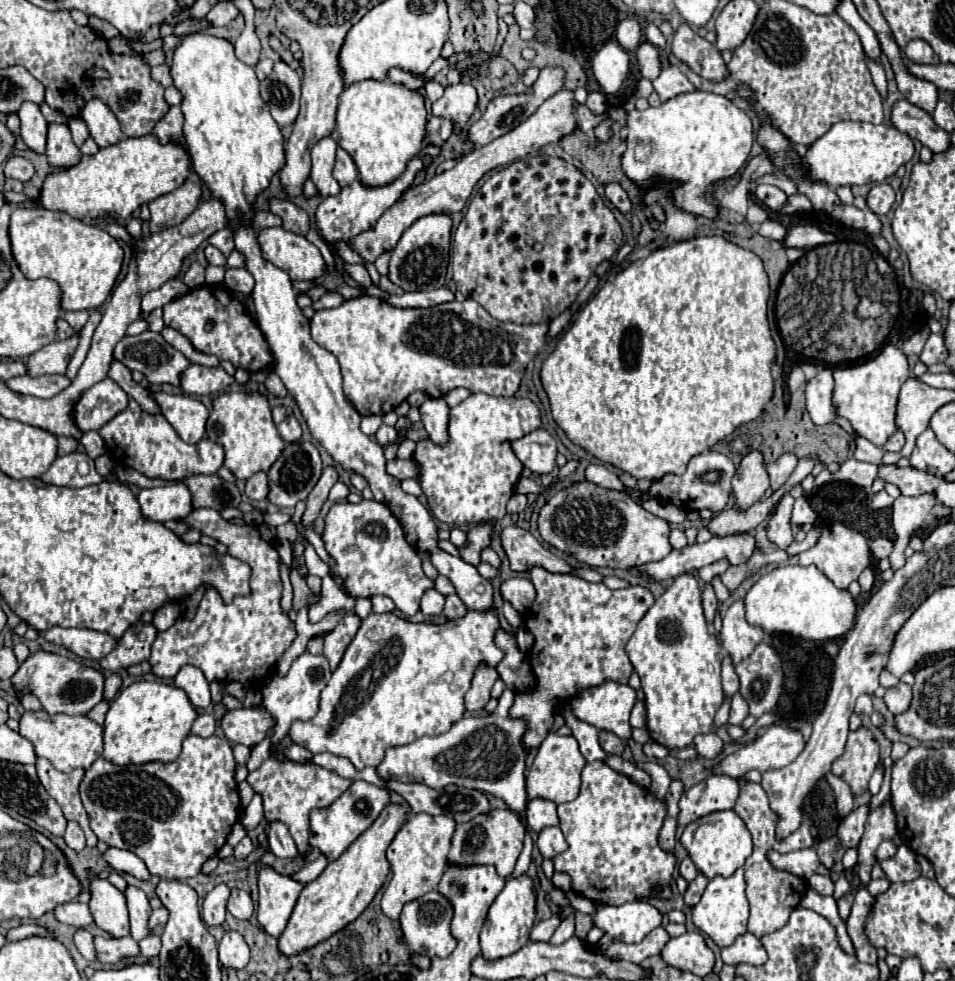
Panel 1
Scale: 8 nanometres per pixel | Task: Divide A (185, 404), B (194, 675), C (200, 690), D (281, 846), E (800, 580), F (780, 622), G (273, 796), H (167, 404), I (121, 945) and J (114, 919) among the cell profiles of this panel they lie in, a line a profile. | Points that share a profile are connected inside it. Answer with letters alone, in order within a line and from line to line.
A H
B C
D
E F
G
I
J

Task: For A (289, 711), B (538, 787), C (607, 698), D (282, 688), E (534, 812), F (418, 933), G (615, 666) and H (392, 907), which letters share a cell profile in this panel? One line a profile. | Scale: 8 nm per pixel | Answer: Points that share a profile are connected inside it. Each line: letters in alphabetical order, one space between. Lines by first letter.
A D
B
C
E
F
G
H

